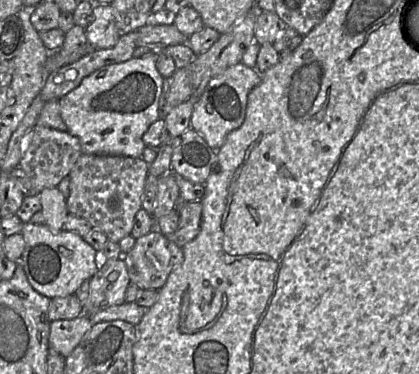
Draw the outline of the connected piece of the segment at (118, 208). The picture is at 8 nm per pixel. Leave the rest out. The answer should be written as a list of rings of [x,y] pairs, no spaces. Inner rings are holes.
[[[82,154],[69,174],[70,193],[66,200],[68,213],[86,219],[93,229],[104,233],[109,241],[119,243],[122,238],[131,235],[135,215],[142,208],[148,167],[149,164],[142,157]]]

